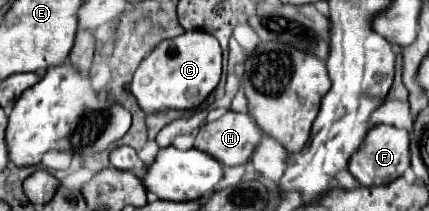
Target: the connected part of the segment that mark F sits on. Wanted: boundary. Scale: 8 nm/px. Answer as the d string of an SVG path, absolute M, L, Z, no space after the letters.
M378 125L368 131L364 143L360 149L352 155L348 167L350 173L364 185L364 187L374 187L374 185L388 185L394 179L398 179L408 167L410 167L410 133L406 129L396 129L392 125Z

